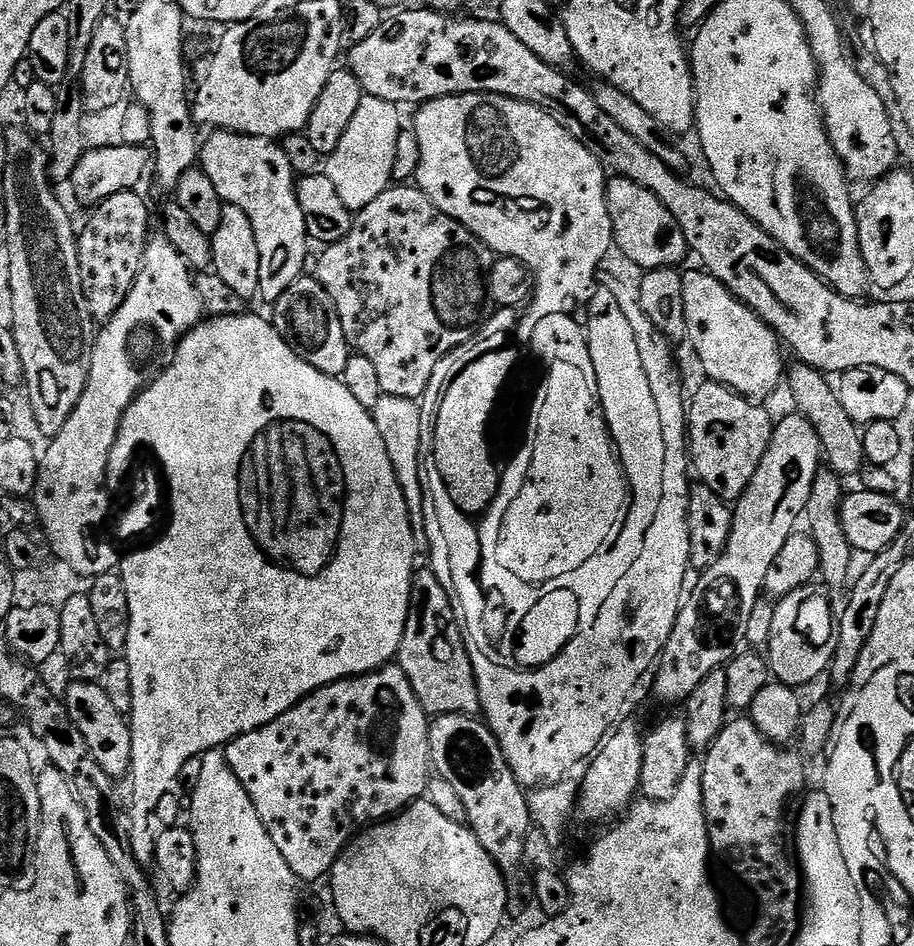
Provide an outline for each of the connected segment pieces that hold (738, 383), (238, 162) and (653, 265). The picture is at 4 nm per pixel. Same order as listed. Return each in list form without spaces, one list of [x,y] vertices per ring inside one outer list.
[[[703,270],[683,273],[682,302],[686,306],[687,343],[692,343],[709,381],[722,384],[747,398],[768,396],[781,386],[786,365],[780,361],[781,341],[720,280]]]
[[[223,130],[213,131],[209,136],[212,137],[210,137],[205,144],[203,141],[198,148],[199,167],[209,176],[210,181],[214,184],[214,188],[218,195],[220,195],[220,199],[222,199],[223,203],[238,206],[238,210],[243,210],[246,213],[246,218],[250,218],[250,226],[254,226],[254,238],[258,238],[258,258],[262,262],[262,270],[260,271],[260,291],[258,296],[261,301],[263,299],[265,300],[265,305],[271,306],[276,303],[278,298],[282,298],[282,294],[286,294],[286,290],[290,290],[290,286],[294,286],[296,280],[299,280],[301,276],[305,275],[306,268],[304,268],[304,263],[308,260],[308,247],[310,247],[306,222],[302,214],[302,206],[298,206],[296,180],[294,179],[290,161],[287,160],[283,147],[281,147],[276,140],[267,140],[266,138],[258,138],[257,136],[243,136],[240,132],[225,132]]]
[[[611,177],[605,185],[607,202],[607,213],[610,214],[613,245],[626,260],[632,263],[637,269],[652,271],[658,268],[679,267],[680,262],[689,255],[688,243],[682,235],[682,230],[678,230],[677,223],[674,222],[673,215],[670,214],[666,206],[659,202],[645,187],[638,186],[636,182],[620,177]]]

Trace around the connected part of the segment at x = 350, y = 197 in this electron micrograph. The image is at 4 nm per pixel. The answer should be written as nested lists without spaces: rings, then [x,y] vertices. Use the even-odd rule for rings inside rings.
[[[365,94],[350,126],[346,126],[346,134],[342,134],[342,142],[338,142],[336,149],[326,158],[326,175],[330,182],[334,182],[338,198],[346,202],[353,214],[370,206],[370,202],[393,183],[394,158],[402,131],[400,112],[397,105]]]

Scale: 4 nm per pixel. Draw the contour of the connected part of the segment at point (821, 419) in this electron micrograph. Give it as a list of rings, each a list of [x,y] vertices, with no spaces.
[[[800,362],[798,366],[789,369],[786,376],[786,386],[790,388],[792,400],[796,406],[795,411],[806,417],[815,432],[818,434],[821,453],[829,469],[836,474],[846,477],[857,475],[865,464],[863,452],[862,434],[858,426],[842,409],[842,404],[836,396],[833,385],[829,385],[829,380],[823,373],[815,368]]]

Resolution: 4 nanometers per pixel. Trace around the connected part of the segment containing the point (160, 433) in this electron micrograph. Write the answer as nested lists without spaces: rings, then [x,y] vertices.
[[[243,314],[243,315],[239,315],[239,316],[217,316],[217,317],[215,317],[215,318],[208,318],[208,319],[205,319],[205,320],[204,320],[204,321],[203,321],[203,322],[201,322],[201,323],[199,323],[199,324],[197,324],[197,325],[196,325],[196,327],[195,327],[195,328],[191,328],[191,329],[190,329],[190,331],[189,331],[189,332],[185,332],[185,333],[184,333],[184,335],[183,335],[183,336],[181,336],[181,338],[180,338],[180,342],[179,342],[179,344],[177,344],[177,345],[176,345],[176,347],[175,347],[175,349],[174,349],[174,351],[173,351],[173,352],[172,352],[172,353],[171,353],[171,356],[170,356],[170,359],[172,359],[172,361],[170,361],[170,362],[169,362],[169,364],[168,364],[168,361],[167,361],[167,364],[166,364],[166,367],[165,367],[165,368],[164,368],[164,369],[163,369],[163,371],[161,371],[161,372],[160,372],[160,373],[159,373],[159,375],[157,375],[157,377],[156,377],[156,379],[155,379],[155,380],[153,380],[153,381],[152,381],[152,383],[151,383],[151,384],[149,384],[149,385],[148,385],[148,387],[147,387],[147,388],[145,388],[145,389],[144,389],[144,391],[143,391],[143,392],[140,392],[140,393],[139,393],[139,394],[138,394],[138,395],[137,395],[137,396],[136,396],[136,399],[135,399],[135,400],[133,400],[133,401],[132,401],[132,404],[131,404],[131,405],[129,405],[129,407],[128,407],[128,409],[126,409],[126,411],[124,411],[124,416],[123,416],[123,417],[121,417],[121,419],[120,419],[120,429],[119,429],[119,430],[118,430],[118,432],[117,432],[117,434],[116,434],[116,441],[115,441],[115,442],[114,442],[114,444],[113,444],[113,446],[112,446],[112,449],[111,449],[111,450],[110,450],[110,458],[108,458],[108,459],[107,459],[107,470],[106,470],[106,478],[105,478],[105,479],[104,479],[104,488],[105,488],[105,492],[106,492],[106,493],[107,493],[107,495],[108,495],[108,497],[109,497],[109,499],[110,499],[110,504],[111,504],[111,507],[112,507],[112,508],[113,508],[113,511],[114,511],[114,515],[113,515],[113,518],[112,518],[112,523],[113,523],[113,522],[114,522],[114,524],[113,524],[113,525],[112,525],[112,526],[111,526],[111,524],[110,524],[110,525],[108,525],[108,524],[107,524],[107,523],[104,523],[104,524],[102,524],[102,525],[101,525],[101,524],[99,524],[99,523],[96,523],[96,525],[94,525],[94,526],[93,526],[93,527],[91,527],[91,529],[92,529],[92,530],[93,530],[93,532],[94,532],[94,533],[95,533],[95,534],[94,534],[94,538],[95,538],[95,539],[97,539],[97,540],[99,540],[99,541],[100,541],[100,545],[102,545],[102,546],[108,546],[108,545],[110,545],[110,547],[111,547],[111,548],[114,548],[114,549],[118,549],[118,551],[117,551],[117,553],[116,553],[116,563],[117,563],[117,565],[118,565],[118,573],[119,573],[119,576],[120,576],[120,578],[121,578],[121,582],[122,582],[122,586],[124,586],[124,587],[125,587],[125,592],[126,592],[126,606],[127,606],[127,607],[128,607],[128,624],[129,624],[129,630],[128,630],[128,633],[127,633],[127,634],[126,634],[126,644],[125,644],[125,646],[124,646],[124,649],[123,649],[123,651],[122,651],[122,659],[124,659],[124,661],[125,661],[125,662],[127,662],[127,663],[128,663],[128,664],[129,664],[129,672],[130,672],[130,690],[131,690],[131,691],[132,691],[132,692],[133,692],[133,706],[132,706],[132,711],[131,711],[131,713],[130,713],[130,727],[131,727],[131,730],[132,730],[132,761],[131,761],[131,762],[130,762],[130,770],[129,770],[129,771],[128,771],[128,774],[127,774],[127,777],[126,777],[126,783],[128,783],[128,832],[127,832],[127,828],[126,828],[126,839],[127,839],[127,841],[128,841],[128,848],[129,848],[129,850],[131,850],[131,852],[132,852],[132,853],[133,853],[133,854],[134,854],[134,858],[135,858],[135,859],[136,859],[136,860],[137,860],[137,862],[138,862],[138,863],[140,863],[140,867],[141,867],[141,868],[143,868],[143,869],[145,869],[145,870],[148,870],[148,869],[151,869],[151,868],[152,868],[152,867],[153,867],[153,865],[155,865],[155,863],[156,863],[156,838],[157,838],[157,833],[156,833],[156,832],[155,832],[155,831],[153,831],[153,832],[152,832],[152,828],[153,828],[153,829],[154,829],[154,819],[153,819],[153,816],[154,816],[154,814],[155,814],[155,806],[156,806],[156,803],[157,803],[157,802],[158,802],[158,800],[159,800],[159,799],[160,799],[160,798],[162,798],[162,796],[163,796],[163,795],[166,795],[166,794],[168,794],[168,793],[169,793],[169,792],[170,792],[170,789],[171,789],[171,788],[172,788],[172,786],[171,786],[171,784],[172,784],[172,783],[174,783],[174,784],[176,784],[176,783],[177,783],[177,780],[178,780],[178,777],[179,777],[179,775],[180,775],[180,767],[182,767],[182,766],[183,766],[183,764],[184,764],[184,763],[186,763],[186,762],[187,762],[187,761],[188,761],[188,760],[195,760],[195,759],[197,759],[197,758],[199,758],[199,757],[201,757],[201,756],[203,756],[203,755],[204,755],[204,753],[206,753],[206,752],[210,752],[210,751],[213,751],[213,750],[216,750],[216,749],[219,749],[219,748],[220,748],[220,747],[221,747],[221,746],[226,746],[226,745],[227,745],[227,744],[228,744],[228,743],[230,743],[230,742],[231,742],[231,741],[232,741],[232,740],[235,740],[235,739],[236,739],[236,737],[238,737],[238,736],[241,736],[241,735],[242,735],[242,734],[246,734],[246,733],[247,733],[247,732],[253,732],[253,731],[254,731],[254,730],[258,730],[258,729],[259,729],[259,728],[261,728],[261,727],[262,727],[262,726],[266,726],[266,725],[267,725],[267,724],[269,724],[269,723],[270,723],[270,722],[274,722],[274,718],[278,718],[278,717],[279,717],[279,716],[281,716],[281,715],[282,715],[282,714],[286,714],[286,710],[290,710],[290,709],[291,709],[291,708],[293,708],[293,706],[294,706],[294,705],[296,705],[296,704],[297,704],[297,702],[299,702],[299,700],[302,700],[302,699],[304,699],[304,697],[306,697],[306,696],[309,696],[309,694],[310,694],[310,693],[311,693],[311,692],[316,692],[316,691],[318,691],[318,690],[319,690],[319,689],[320,689],[320,688],[321,688],[321,687],[322,687],[322,686],[330,686],[330,685],[331,685],[331,684],[333,684],[333,683],[334,683],[334,682],[338,682],[338,681],[339,681],[339,680],[349,680],[349,679],[350,679],[350,677],[351,677],[351,676],[365,676],[365,675],[366,675],[366,674],[367,674],[367,672],[377,672],[377,671],[378,671],[378,670],[379,670],[379,668],[382,668],[382,667],[384,667],[384,665],[386,665],[386,664],[390,664],[390,663],[393,663],[393,661],[395,661],[395,660],[396,660],[396,659],[397,659],[397,657],[399,657],[399,655],[400,655],[400,643],[401,643],[401,642],[402,642],[402,634],[403,634],[403,633],[404,633],[404,630],[405,630],[405,628],[406,628],[406,618],[407,618],[407,617],[408,617],[408,606],[409,606],[409,604],[410,604],[410,602],[411,602],[411,601],[412,601],[412,578],[413,578],[413,575],[414,575],[414,573],[415,573],[415,572],[416,572],[416,571],[417,571],[417,568],[418,568],[418,561],[417,561],[417,558],[416,558],[416,539],[415,539],[415,538],[414,538],[414,534],[413,534],[413,533],[412,533],[412,531],[410,531],[410,514],[409,514],[409,513],[408,513],[408,507],[407,507],[407,506],[406,506],[406,498],[402,498],[402,490],[401,490],[401,489],[400,489],[400,487],[399,487],[399,486],[398,486],[398,478],[397,478],[397,477],[396,477],[396,475],[395,475],[395,474],[394,474],[394,466],[390,466],[390,458],[389,458],[389,457],[388,457],[388,455],[387,455],[387,454],[386,454],[386,442],[382,442],[382,434],[378,434],[378,426],[377,426],[377,425],[376,425],[376,423],[375,423],[375,422],[374,422],[374,418],[373,418],[373,417],[372,417],[372,413],[371,413],[371,411],[369,411],[369,409],[367,409],[367,408],[363,408],[363,406],[362,406],[362,405],[361,405],[361,404],[359,404],[359,403],[358,403],[358,402],[357,402],[357,400],[355,400],[355,399],[354,399],[354,397],[352,397],[352,396],[351,396],[351,394],[350,394],[350,390],[346,390],[346,386],[345,386],[345,385],[344,385],[344,381],[343,381],[343,379],[340,379],[340,378],[337,378],[337,377],[334,377],[334,376],[327,376],[327,375],[326,375],[326,374],[322,374],[322,370],[314,370],[314,366],[310,366],[310,362],[306,362],[306,361],[305,361],[305,360],[304,360],[304,359],[303,359],[303,358],[301,358],[301,356],[299,356],[299,355],[298,355],[298,353],[297,353],[297,352],[295,352],[295,351],[294,351],[294,349],[293,349],[293,348],[292,348],[292,347],[291,347],[291,346],[289,346],[289,344],[287,344],[287,343],[286,343],[286,342],[285,342],[285,341],[284,341],[284,339],[283,339],[283,338],[281,338],[281,337],[280,337],[280,335],[279,335],[279,334],[278,334],[278,330],[277,330],[277,329],[276,329],[276,326],[275,326],[275,324],[273,324],[273,323],[272,323],[272,321],[271,321],[271,319],[268,319],[268,318],[265,318],[265,317],[264,317],[264,320],[263,320],[263,318],[262,318],[262,317],[260,317],[260,316],[250,316],[250,314]]]

